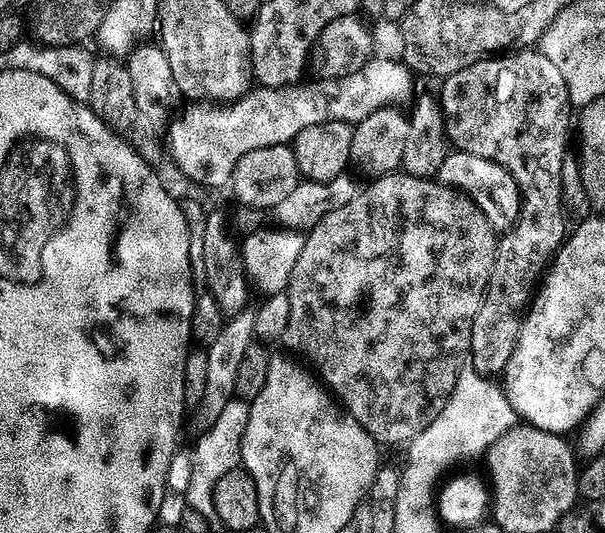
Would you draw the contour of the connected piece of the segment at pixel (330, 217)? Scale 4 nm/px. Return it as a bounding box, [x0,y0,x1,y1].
[281,170,491,446]

